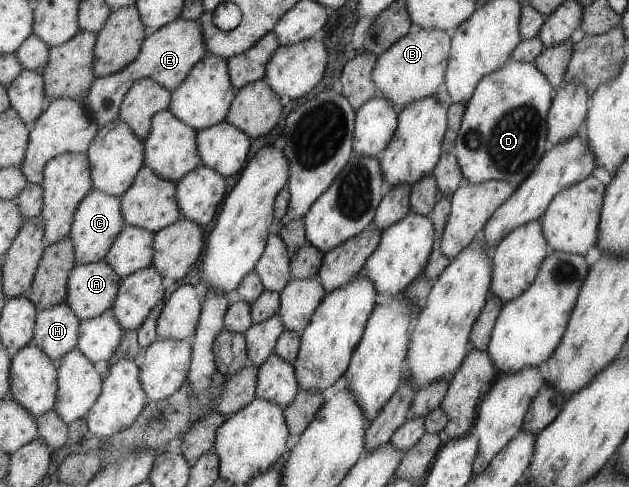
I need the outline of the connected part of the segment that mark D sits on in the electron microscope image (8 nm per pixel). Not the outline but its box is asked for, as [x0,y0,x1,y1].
[454,59,557,186]

